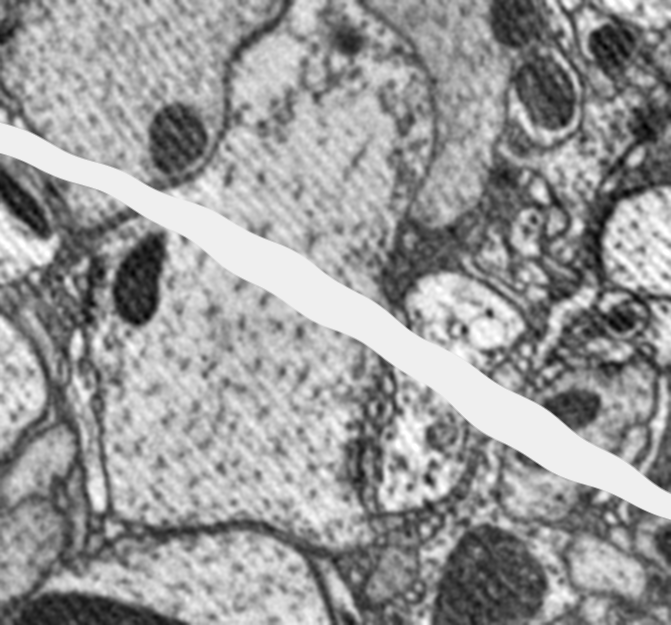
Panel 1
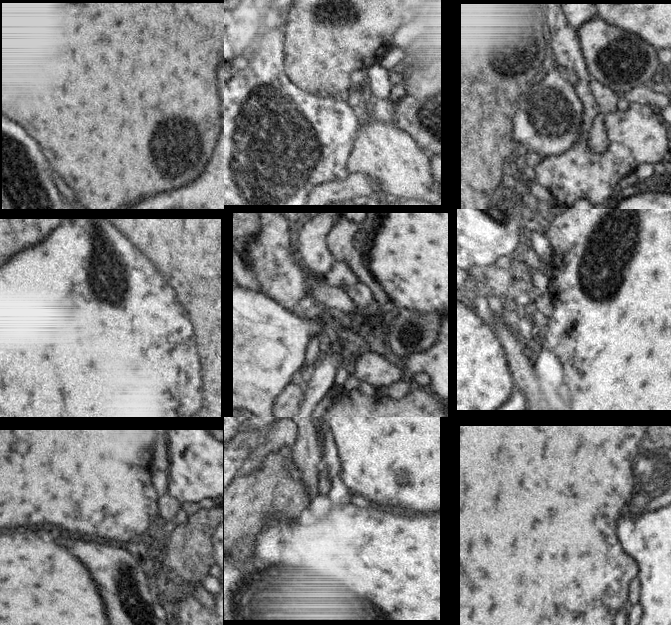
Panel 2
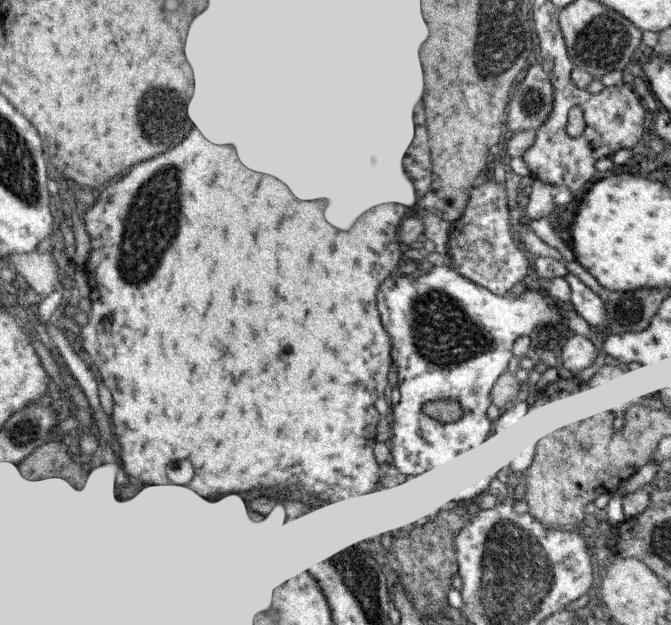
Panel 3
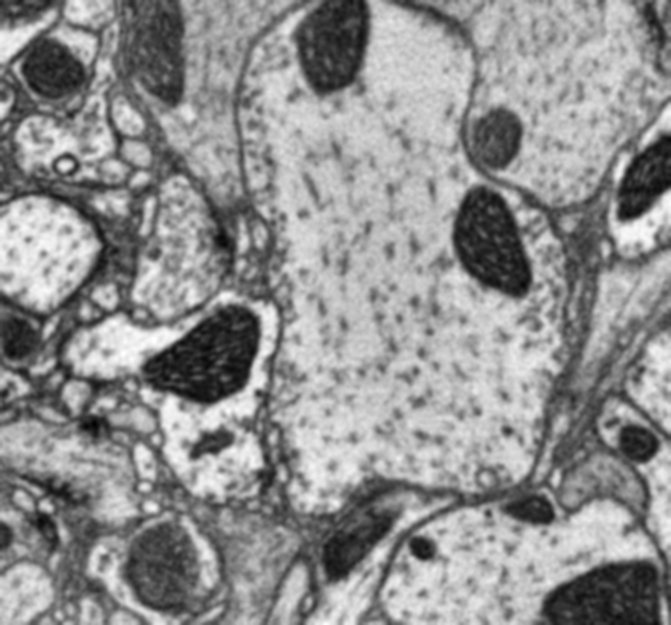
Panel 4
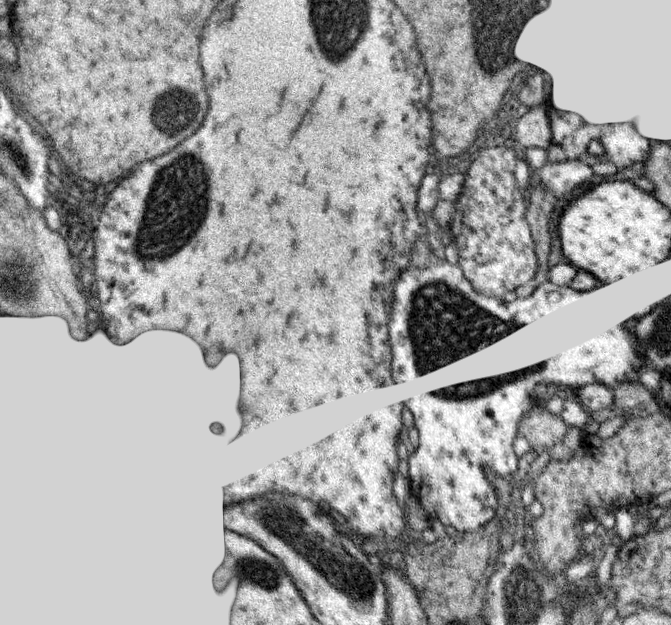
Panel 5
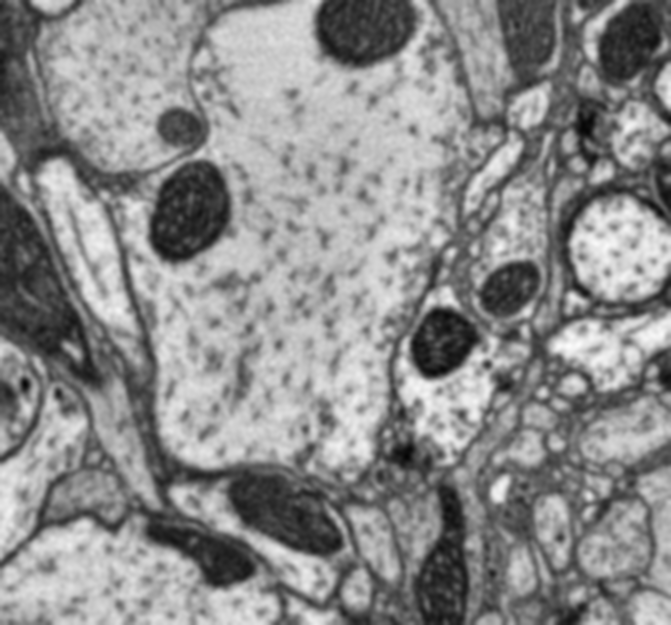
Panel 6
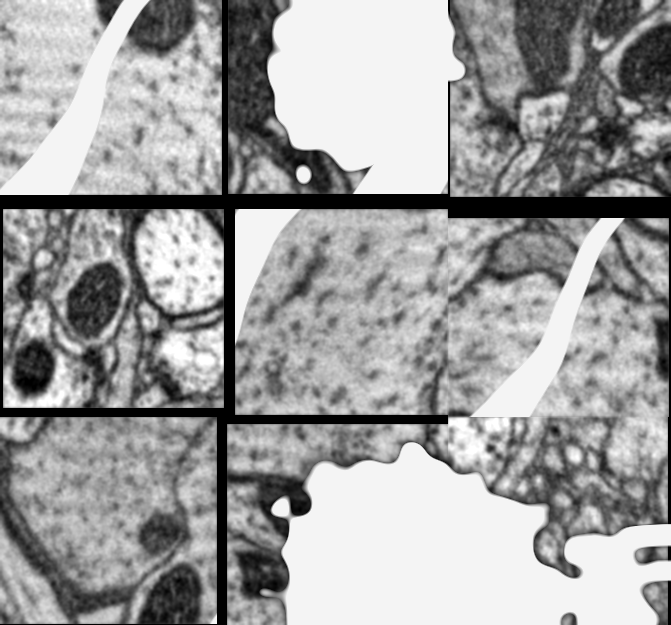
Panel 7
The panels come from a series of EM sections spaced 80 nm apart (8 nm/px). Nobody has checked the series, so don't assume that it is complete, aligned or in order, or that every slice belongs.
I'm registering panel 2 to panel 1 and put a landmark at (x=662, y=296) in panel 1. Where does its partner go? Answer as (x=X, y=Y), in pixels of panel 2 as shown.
(x=441, y=312)

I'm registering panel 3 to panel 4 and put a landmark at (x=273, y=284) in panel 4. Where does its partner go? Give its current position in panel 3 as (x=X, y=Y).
(x=400, y=262)

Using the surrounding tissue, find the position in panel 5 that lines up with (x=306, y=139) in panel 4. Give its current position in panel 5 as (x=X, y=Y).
(x=360, y=111)

